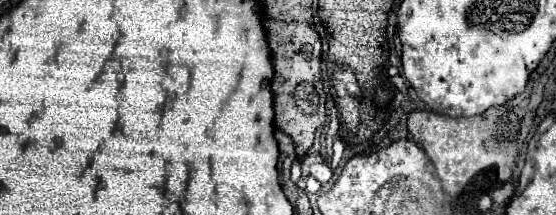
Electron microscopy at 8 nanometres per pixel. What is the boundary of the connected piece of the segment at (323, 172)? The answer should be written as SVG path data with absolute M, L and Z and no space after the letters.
M315 163L315 165L311 165L311 175L313 175L321 185L325 185L325 183L333 177L333 173L331 173L331 169L329 169L327 163Z

